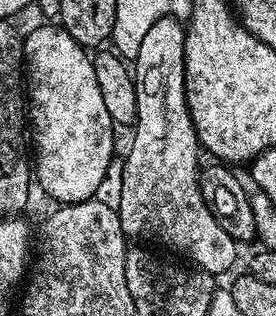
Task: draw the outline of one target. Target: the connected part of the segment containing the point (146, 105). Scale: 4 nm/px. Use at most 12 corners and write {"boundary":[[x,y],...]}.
{"boundary":[[154,20],[134,59],[120,170],[129,239],[221,276],[238,243],[202,200],[185,23]]}

